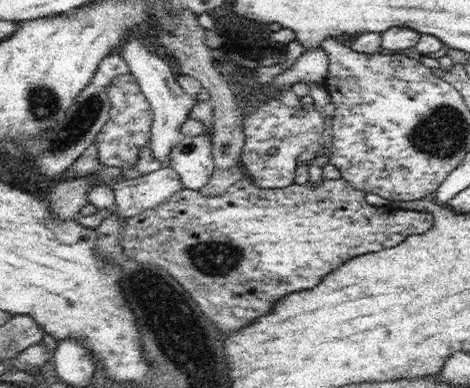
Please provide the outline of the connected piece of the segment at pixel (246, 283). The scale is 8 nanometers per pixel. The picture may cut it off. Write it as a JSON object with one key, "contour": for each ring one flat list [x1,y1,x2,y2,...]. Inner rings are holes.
{"contour":[[247,175,238,180,225,193,220,196,204,196,200,191,184,188,171,198,160,204,157,208,151,208,143,211,135,216,125,219,121,231,122,237,119,244,122,246,125,258,136,260,137,262,158,264,169,271,173,278,177,278,177,282,195,298,195,302,199,302,199,308,205,312,205,316,225,334,237,332,239,328,247,326,251,322,255,322,255,318,261,318,265,314,269,314,273,310,273,306,281,301,287,294,301,292,303,290,311,290,319,285,321,278,327,276,329,272,340,268,341,264,345,264,350,258,367,254,370,252,379,252,397,246,403,242,411,234,426,233,434,225,434,216,431,213,393,208,392,206,372,206,365,201,365,194,361,190,357,190,342,178,335,180,322,179,315,185,310,182,297,185,291,183,285,188,262,189,259,188]]}

